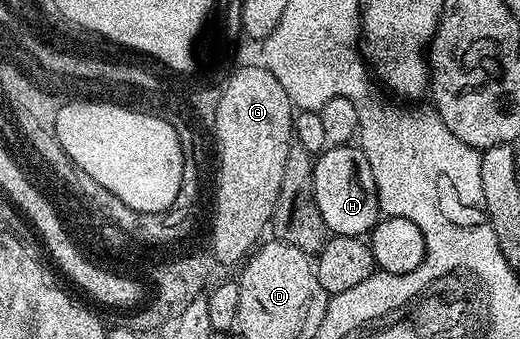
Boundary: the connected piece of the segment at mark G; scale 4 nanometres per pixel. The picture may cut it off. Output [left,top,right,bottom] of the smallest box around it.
[211,64,296,267]

